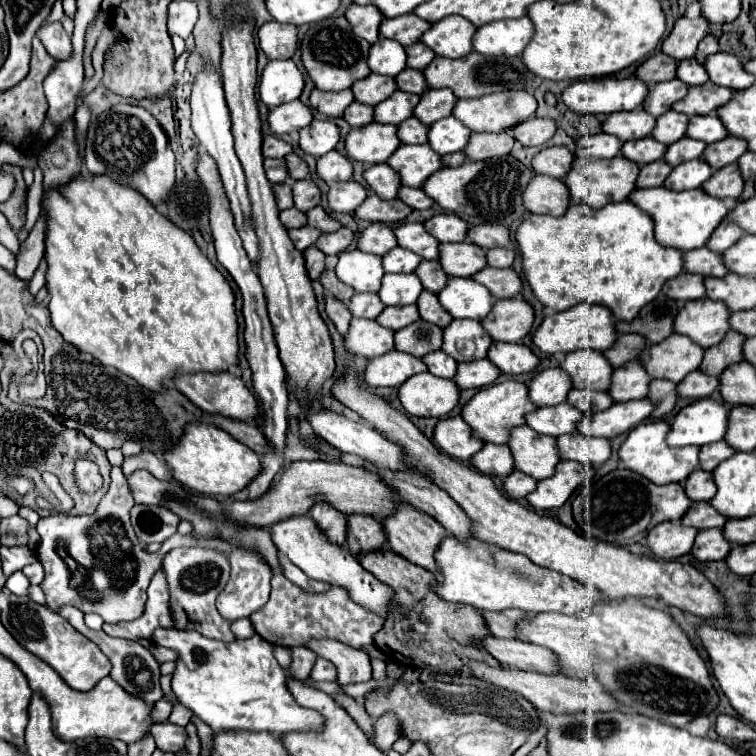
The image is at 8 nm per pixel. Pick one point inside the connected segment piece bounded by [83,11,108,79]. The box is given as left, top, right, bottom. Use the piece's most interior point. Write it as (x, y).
(94, 30)

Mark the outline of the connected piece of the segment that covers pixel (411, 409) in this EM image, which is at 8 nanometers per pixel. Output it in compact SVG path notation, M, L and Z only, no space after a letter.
M423 372L411 376L399 388L399 400L411 416L443 418L459 404L459 388L453 380Z

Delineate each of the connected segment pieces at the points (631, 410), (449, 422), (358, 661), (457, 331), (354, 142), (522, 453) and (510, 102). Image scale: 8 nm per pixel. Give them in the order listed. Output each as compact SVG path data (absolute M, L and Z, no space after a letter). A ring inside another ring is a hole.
M649 398L631 400L613 404L611 408L595 414L585 414L577 424L577 431L583 436L601 436L601 438L615 438L619 434L625 434L633 430L635 426L649 420L653 412L653 404ZM589 418L588 424L586 419Z
M461 416L439 420L435 434L433 434L433 438L437 440L437 446L441 448L441 452L445 452L457 460L473 458L483 446L483 440L475 438L469 424Z
M311 640L307 644L307 648L317 652L319 656L331 660L337 666L337 672L339 672L337 682L341 686L367 682L372 679L369 656L361 650L355 650L355 648L351 648L343 642L337 642L337 640Z
M453 320L443 330L441 350L453 356L457 362L487 358L487 348L491 346L491 336L485 332L481 322L475 320Z
M371 122L361 128L353 128L347 134L345 148L351 160L359 160L365 164L381 164L387 162L389 156L401 146L397 136L397 126Z
M529 426L511 430L509 448L515 458L515 470L521 470L537 480L551 478L555 474L555 466L561 462L555 438L537 434Z
M525 90L495 92L473 100L457 100L453 114L473 132L501 132L531 118L537 100Z

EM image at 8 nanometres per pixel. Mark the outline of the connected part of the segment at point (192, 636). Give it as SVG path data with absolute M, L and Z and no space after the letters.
M157 628L153 642L177 652L173 672L173 692L177 700L187 706L195 716L209 724L215 732L221 730L249 730L273 732L283 736L287 732L319 730L323 724L321 714L301 708L287 690L285 670L273 656L273 644L259 634L247 640L229 642L205 638L195 630Z

